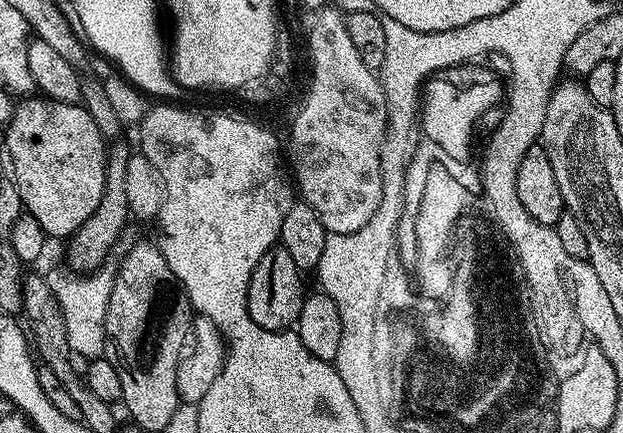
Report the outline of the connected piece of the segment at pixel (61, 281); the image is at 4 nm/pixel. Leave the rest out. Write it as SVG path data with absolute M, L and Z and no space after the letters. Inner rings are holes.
M102 266L96 270L86 271L84 274L78 274L73 270L64 271L48 273L47 279L63 310L69 351L78 352L90 358L100 357L104 353L101 351L106 351L107 348L105 319L113 289L114 269Z

